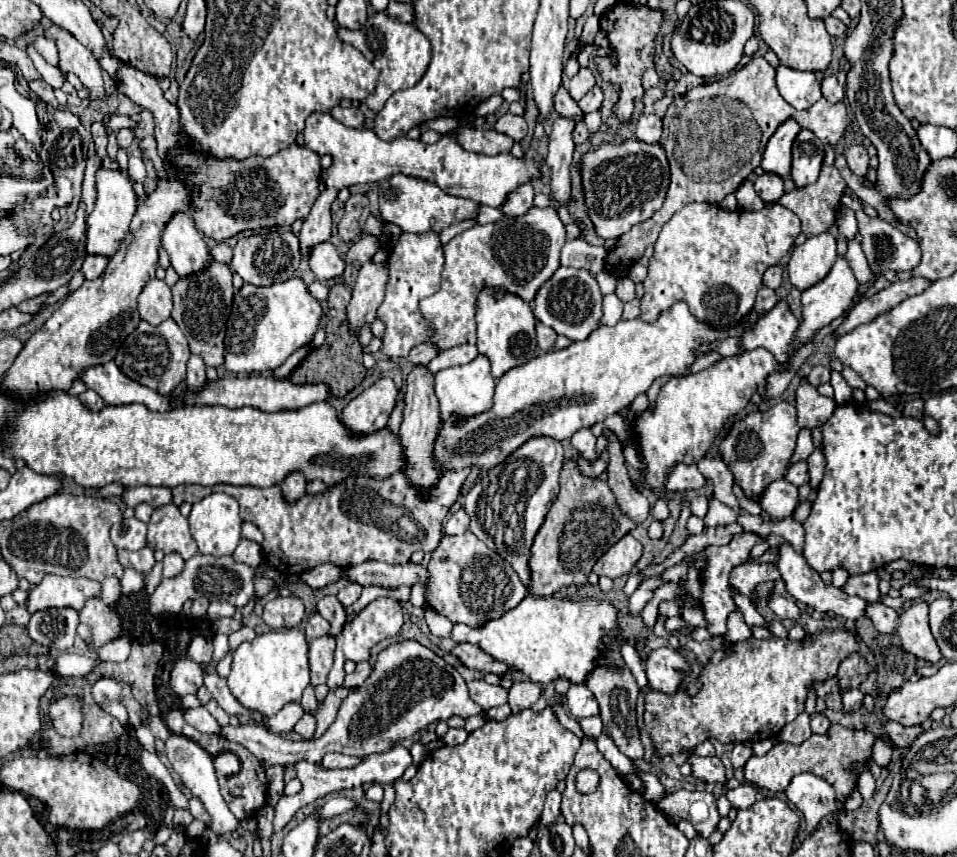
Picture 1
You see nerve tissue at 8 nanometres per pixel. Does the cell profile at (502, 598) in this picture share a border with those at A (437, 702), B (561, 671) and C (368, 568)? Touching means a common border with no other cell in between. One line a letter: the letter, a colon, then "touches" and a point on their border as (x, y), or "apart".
A: apart
B: touches (493, 618)
C: touches (429, 584)

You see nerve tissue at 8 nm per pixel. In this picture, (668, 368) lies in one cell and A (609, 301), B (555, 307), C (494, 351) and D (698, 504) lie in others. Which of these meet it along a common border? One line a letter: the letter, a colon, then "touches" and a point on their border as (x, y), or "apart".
A: touches (610, 325)
B: touches (586, 336)
C: touches (516, 366)
D: apart

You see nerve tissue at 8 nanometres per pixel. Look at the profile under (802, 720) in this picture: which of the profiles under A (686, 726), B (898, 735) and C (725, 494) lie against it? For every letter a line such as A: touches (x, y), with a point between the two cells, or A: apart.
A: touches (788, 722)
B: apart
C: apart

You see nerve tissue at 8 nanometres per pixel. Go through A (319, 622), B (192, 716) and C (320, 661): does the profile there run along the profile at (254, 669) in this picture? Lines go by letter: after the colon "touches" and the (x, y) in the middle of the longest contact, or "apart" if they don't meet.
A: touches (305, 636)
B: apart
C: touches (308, 662)

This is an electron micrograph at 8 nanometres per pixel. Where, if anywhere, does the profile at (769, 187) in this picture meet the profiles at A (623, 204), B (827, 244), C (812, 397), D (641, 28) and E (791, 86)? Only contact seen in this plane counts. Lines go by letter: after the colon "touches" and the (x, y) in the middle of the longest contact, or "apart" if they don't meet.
A: apart
B: apart
C: apart
D: apart
E: apart

